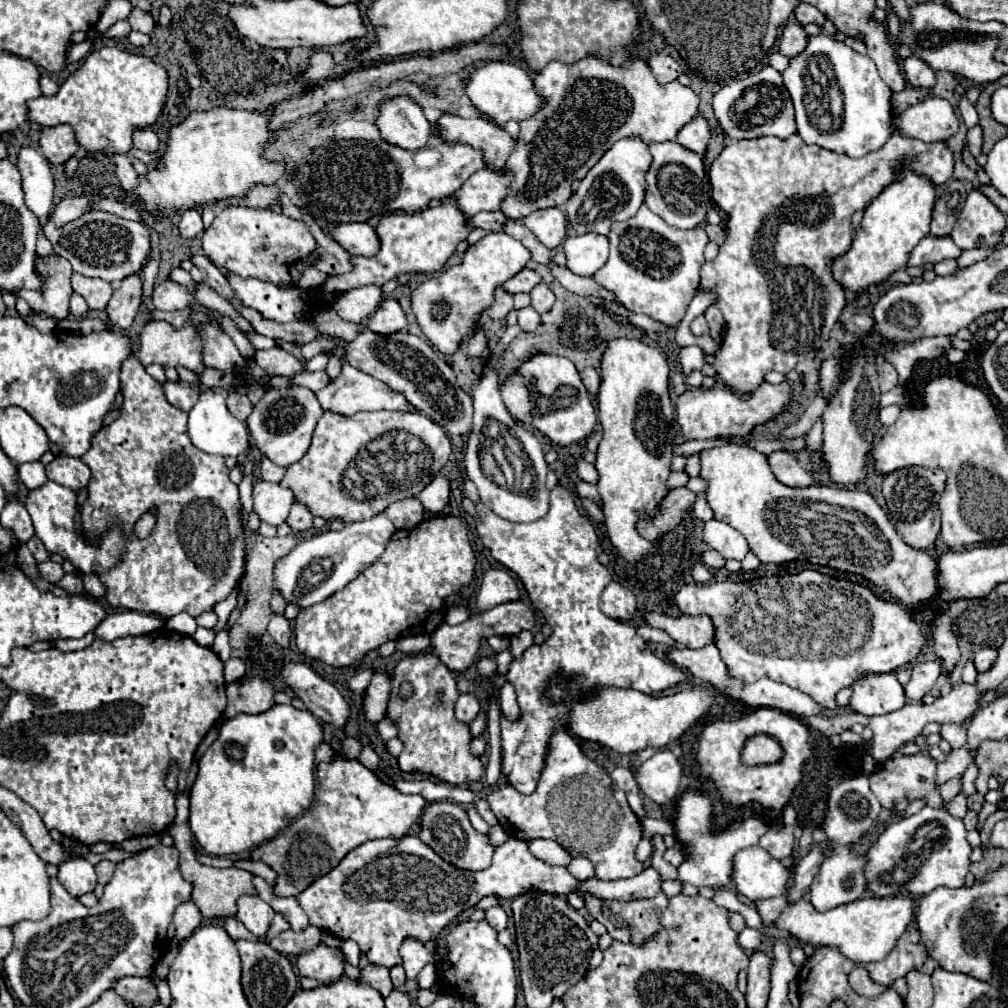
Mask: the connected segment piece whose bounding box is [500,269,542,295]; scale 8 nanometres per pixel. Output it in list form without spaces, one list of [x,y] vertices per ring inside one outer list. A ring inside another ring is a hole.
[[[522,269],[520,273],[516,273],[514,277],[510,277],[506,283],[502,283],[500,287],[502,289],[506,289],[508,293],[530,293],[530,289],[534,287],[534,285],[538,285],[542,279],[540,279],[540,275],[536,273],[536,271],[532,271],[532,269]]]

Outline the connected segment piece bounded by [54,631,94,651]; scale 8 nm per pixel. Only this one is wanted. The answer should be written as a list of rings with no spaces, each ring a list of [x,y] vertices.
[[[94,631],[86,633],[82,639],[60,639],[60,641],[56,641],[54,645],[56,645],[60,651],[80,651],[80,649],[86,649],[92,641],[94,641]]]

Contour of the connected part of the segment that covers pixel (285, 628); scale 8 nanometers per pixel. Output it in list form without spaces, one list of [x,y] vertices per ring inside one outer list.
[[[272,613],[270,615],[270,623],[268,623],[268,635],[274,639],[274,643],[278,643],[280,647],[288,647],[290,643],[290,621],[284,617],[284,613]]]

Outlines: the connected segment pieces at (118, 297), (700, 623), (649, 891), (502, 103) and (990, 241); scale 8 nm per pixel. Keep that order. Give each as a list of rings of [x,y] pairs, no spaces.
[[[130,275],[124,281],[120,281],[118,289],[114,289],[114,295],[106,307],[108,323],[118,329],[130,329],[142,297],[142,279],[140,275]]]
[[[648,611],[648,613],[644,613],[644,623],[666,631],[674,641],[678,641],[690,649],[700,649],[714,641],[714,625],[708,615],[668,617],[662,613]]]
[[[646,867],[640,875],[630,879],[616,879],[616,881],[598,881],[598,879],[586,879],[578,883],[578,891],[584,895],[592,895],[598,899],[620,899],[620,901],[632,901],[632,899],[652,899],[662,889],[662,879],[656,869]]]
[[[490,61],[478,67],[466,85],[466,95],[484,115],[494,117],[498,123],[518,123],[530,119],[534,113],[538,113],[538,109],[546,105],[546,99],[534,89],[534,79],[528,73],[528,69],[522,69],[508,61]]]
[[[972,189],[952,231],[952,241],[960,249],[994,247],[1002,241],[1004,229],[1006,219],[1000,209],[980,189]]]

